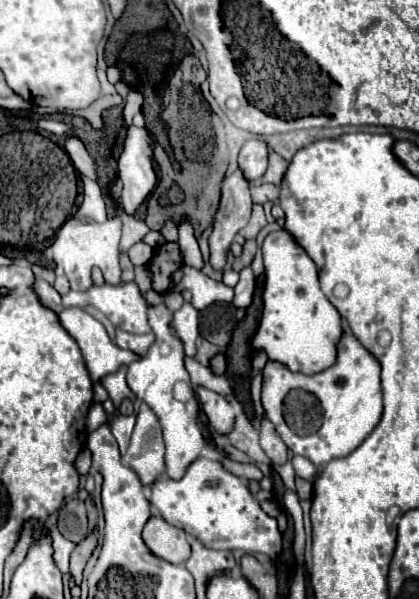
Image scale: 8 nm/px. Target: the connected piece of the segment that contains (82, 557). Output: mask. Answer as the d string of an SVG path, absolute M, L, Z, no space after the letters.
M87 536L83 542L79 542L71 554L71 576L75 578L75 582L81 582L81 572L91 556L91 552L95 550L97 546L97 538L95 536Z

